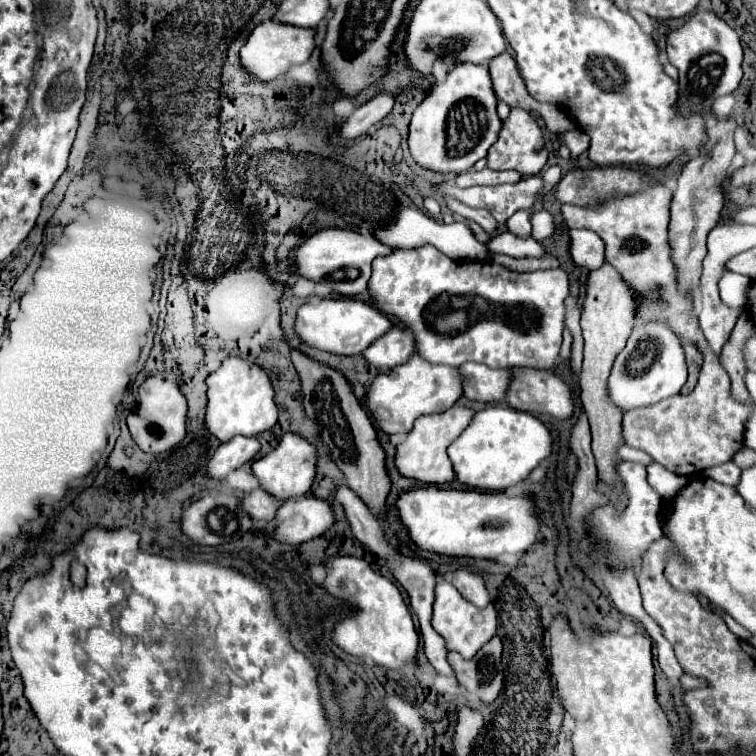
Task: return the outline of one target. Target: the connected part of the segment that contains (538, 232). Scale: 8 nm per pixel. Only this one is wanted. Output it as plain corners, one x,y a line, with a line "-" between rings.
546,209
532,213
530,223
532,223
532,237
534,239
546,239
554,231
554,218

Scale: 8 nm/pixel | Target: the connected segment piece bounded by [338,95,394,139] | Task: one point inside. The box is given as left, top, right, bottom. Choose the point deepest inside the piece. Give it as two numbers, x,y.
365,116

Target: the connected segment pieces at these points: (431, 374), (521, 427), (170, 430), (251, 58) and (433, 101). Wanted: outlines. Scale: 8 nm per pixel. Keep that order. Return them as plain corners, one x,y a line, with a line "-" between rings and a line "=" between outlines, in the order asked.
412,355
404,365
378,373
366,391
368,411
386,435
404,435
420,415
442,413
450,409
462,395
458,373
454,367
430,365
418,355
=
490,405
474,413
470,425
448,447
448,457
454,465
454,479
464,487
504,491
524,481
528,473
550,455
550,451
552,437
542,421
526,411
=
148,377
138,389
138,401
132,415
128,415
128,429
136,445
152,455
164,453
180,443
186,435
186,399
178,385
160,377
=
264,21
262,25
254,27
250,37
244,41
240,49
240,69
248,77
254,77
256,81
270,81
274,77
280,77
286,73
288,67
306,63
314,51
314,29
300,29
278,21
=
462,63
456,65
444,83
436,85
428,97
416,107
410,123
408,147
412,159
432,171
466,173
472,165
486,157
492,143
498,139
502,121
496,113
496,97
492,91
486,65

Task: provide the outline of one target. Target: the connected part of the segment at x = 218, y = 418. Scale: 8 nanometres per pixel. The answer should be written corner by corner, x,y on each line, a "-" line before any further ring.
238,357
226,359
212,375
206,379
206,415
204,425
212,437
220,443
230,441
234,435
254,437
270,429
278,421
278,411
274,405
274,389
270,377
254,363
246,363

